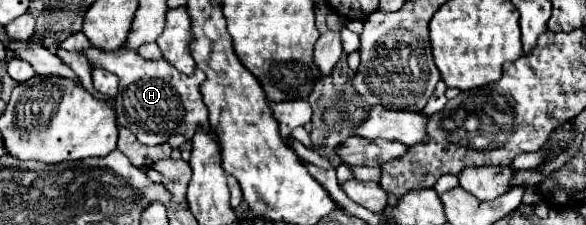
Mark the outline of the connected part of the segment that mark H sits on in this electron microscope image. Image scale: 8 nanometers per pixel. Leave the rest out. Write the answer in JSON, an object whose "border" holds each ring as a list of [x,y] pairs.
{"border":[[[90,47],[82,51],[88,59],[90,67],[102,67],[110,73],[120,77],[120,89],[114,101],[120,125],[128,127],[140,143],[144,145],[158,145],[166,143],[172,135],[184,135],[192,139],[198,125],[208,125],[208,109],[200,95],[200,85],[204,83],[204,73],[196,69],[192,75],[184,75],[174,69],[168,61],[148,61],[140,57],[132,49],[118,49],[118,51],[102,51]]]}

